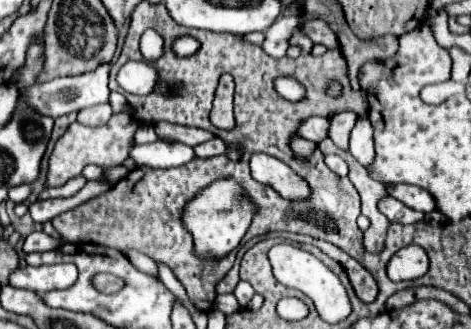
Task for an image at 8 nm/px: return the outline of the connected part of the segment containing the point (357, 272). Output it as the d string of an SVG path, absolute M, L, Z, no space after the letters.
M268 233L268 235L262 235L262 237L282 237L282 239L290 239L290 241L298 241L298 243L310 243L310 245L320 247L326 255L330 255L332 259L336 259L346 269L346 273L350 277L350 283L352 283L356 295L362 301L370 303L370 301L376 299L376 295L378 295L378 283L374 281L374 277L370 275L370 271L366 271L356 259L352 259L340 247L330 245L328 241L322 241L322 239L314 239L314 237L306 237L306 235L296 235L296 233Z

